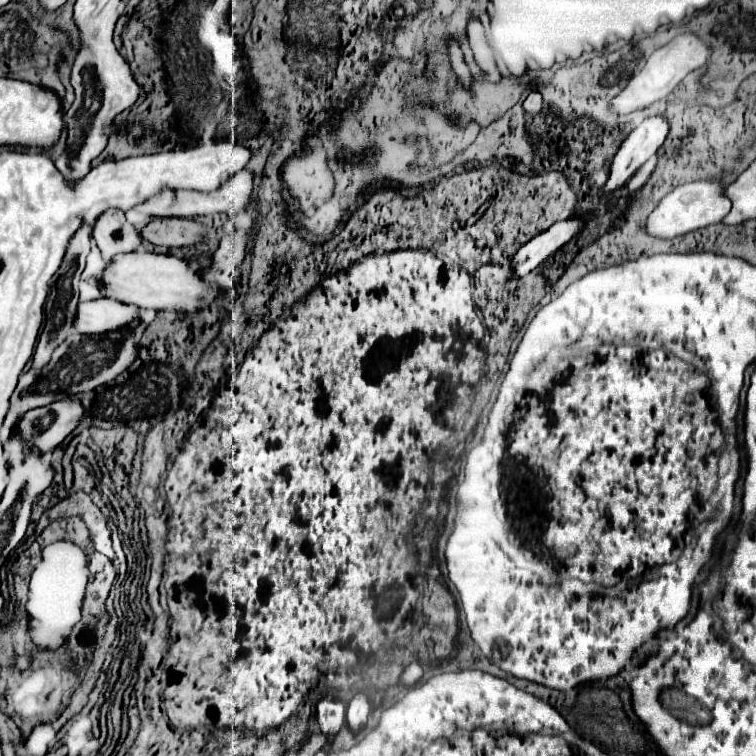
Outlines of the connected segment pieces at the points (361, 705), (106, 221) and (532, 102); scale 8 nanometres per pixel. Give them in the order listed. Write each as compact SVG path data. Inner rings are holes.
M356 694L356 696L350 700L348 710L346 710L346 724L348 724L350 732L358 734L358 732L366 726L368 712L370 712L368 696L366 696L366 694Z
M108 210L108 214L100 216L100 222L94 226L94 240L108 262L116 254L136 252L142 246L140 232L126 222L120 210Z
M532 90L530 96L524 100L524 110L528 114L536 114L538 110L542 110L542 94L538 90Z

